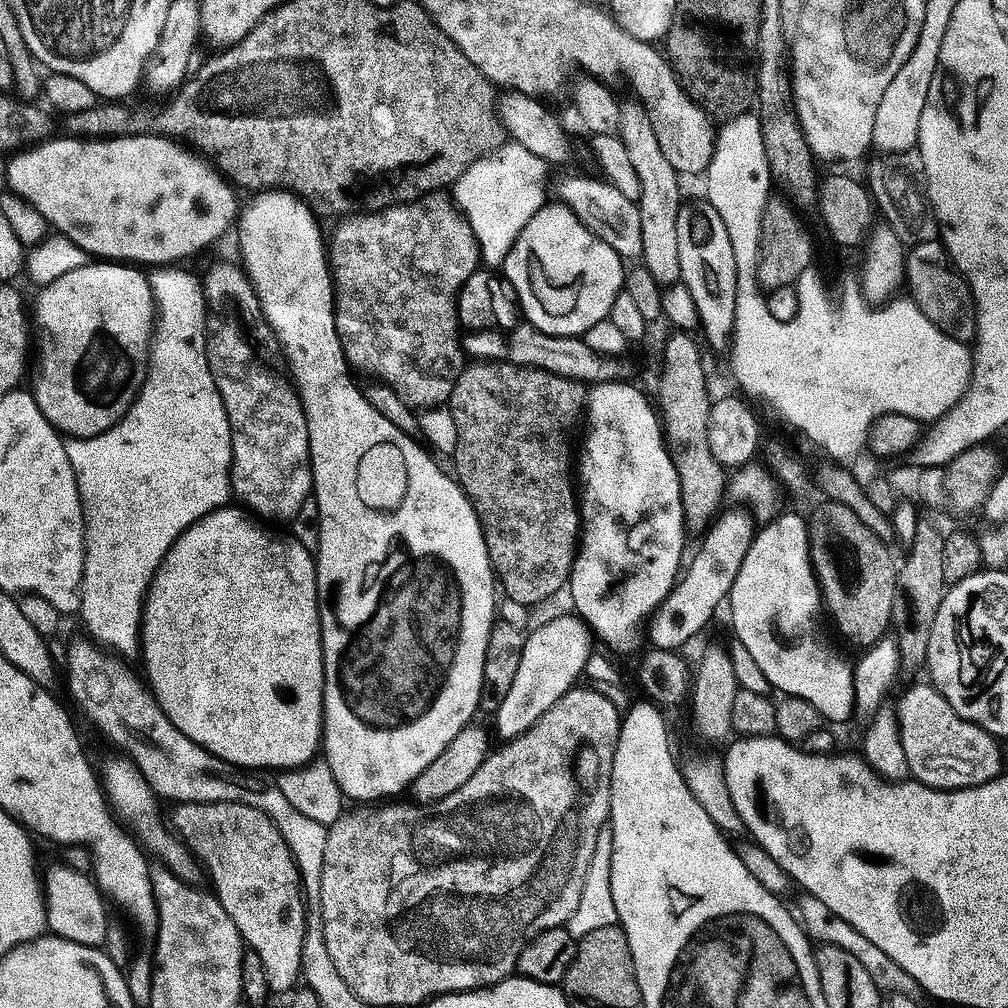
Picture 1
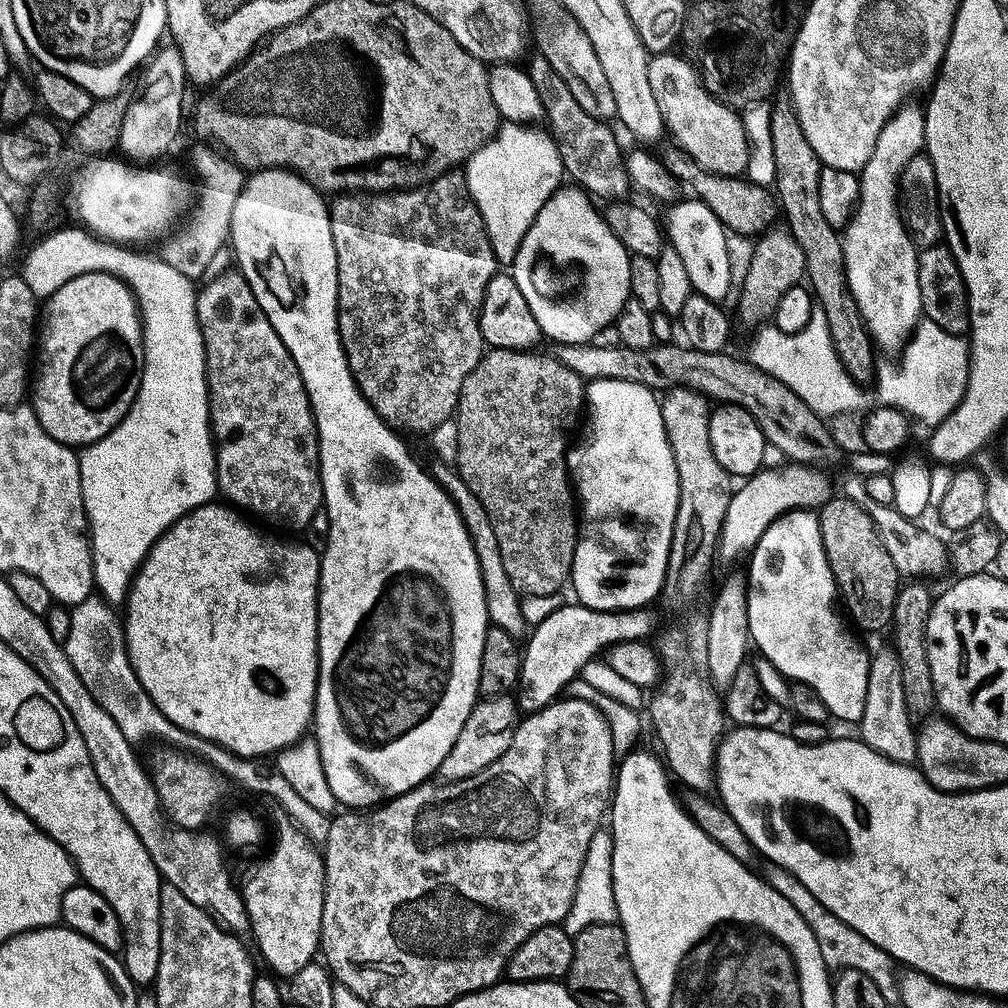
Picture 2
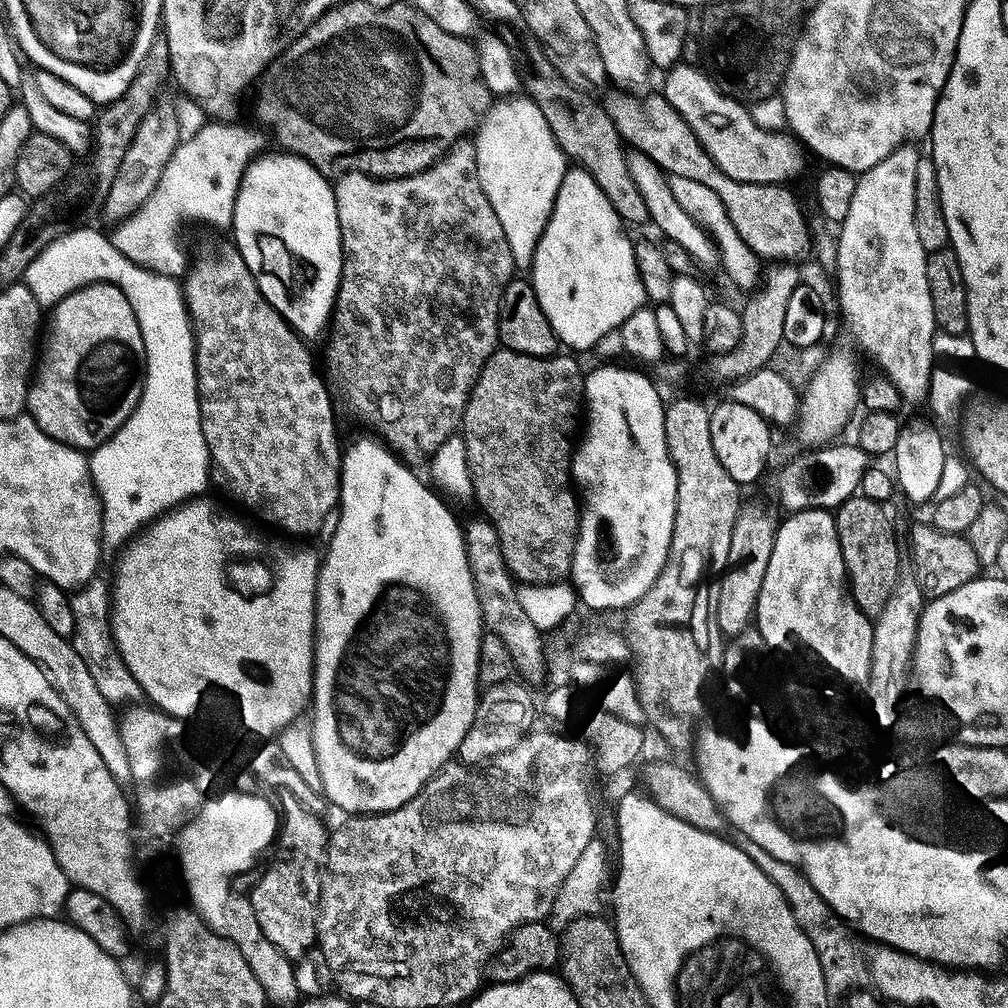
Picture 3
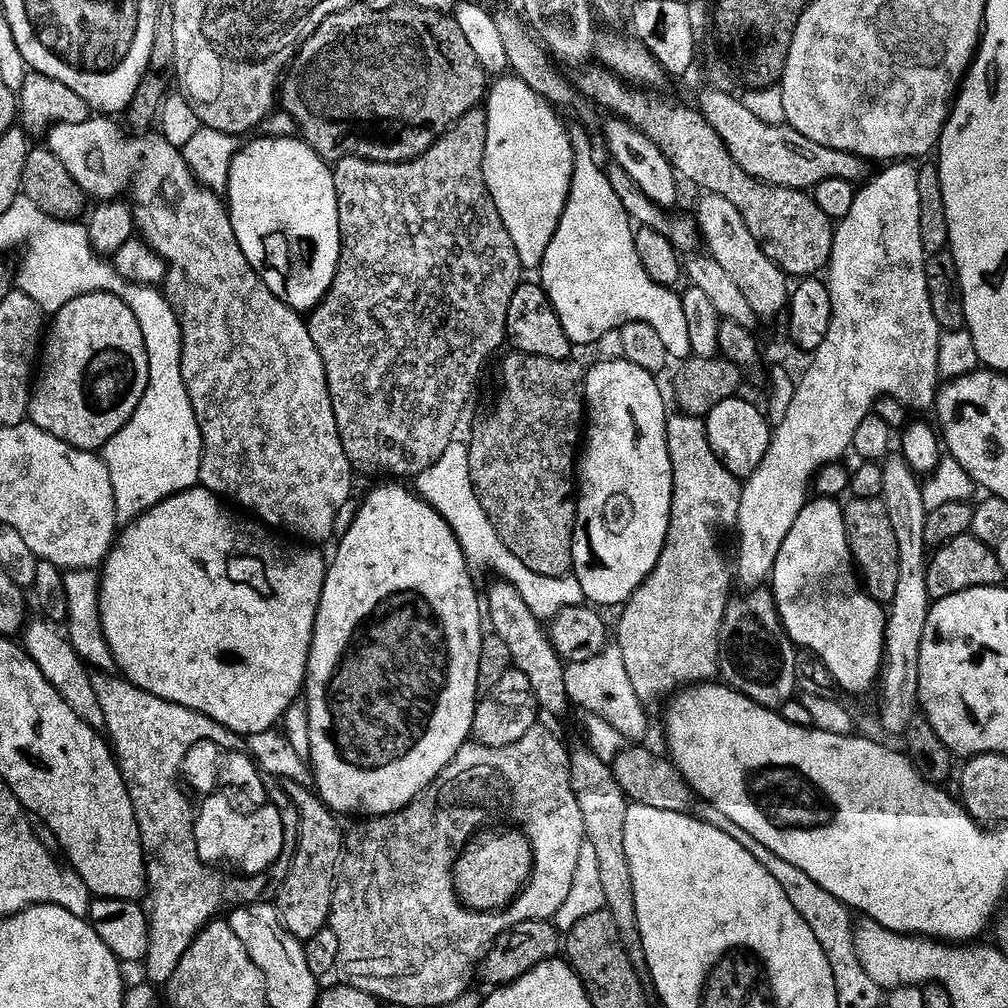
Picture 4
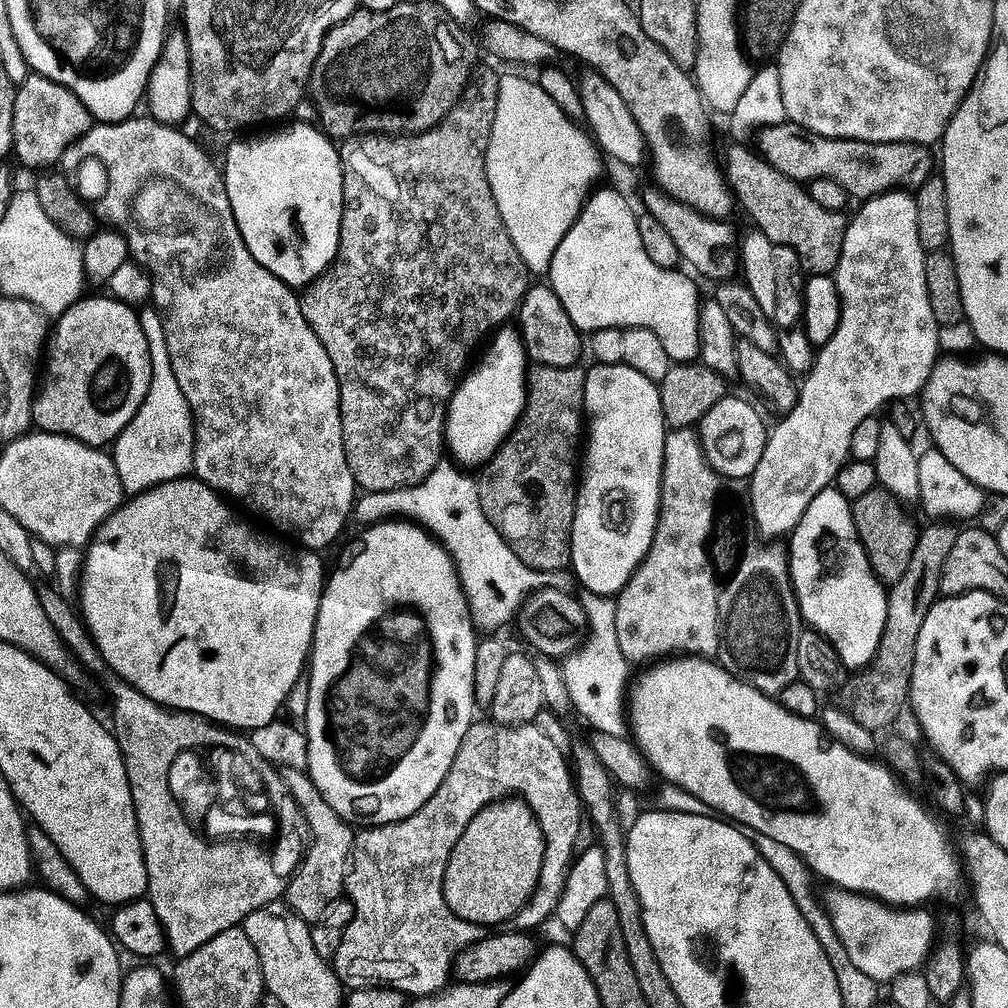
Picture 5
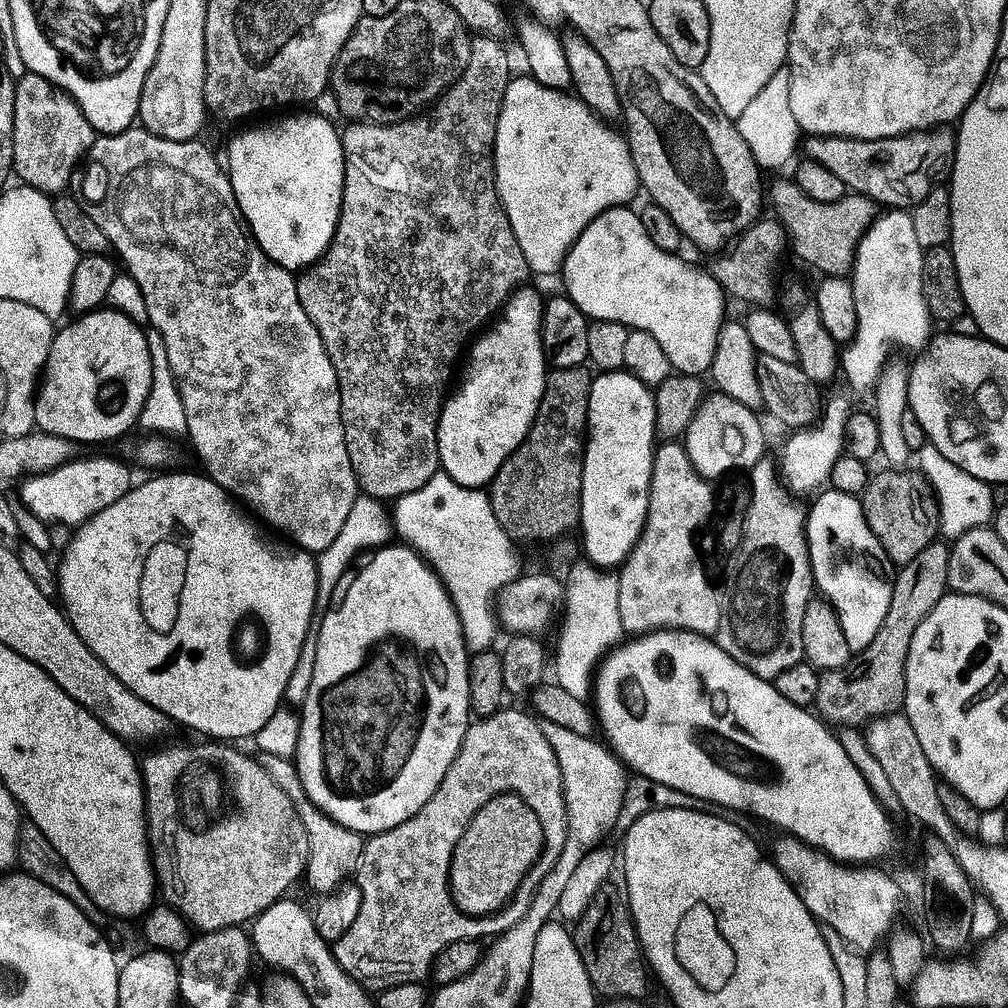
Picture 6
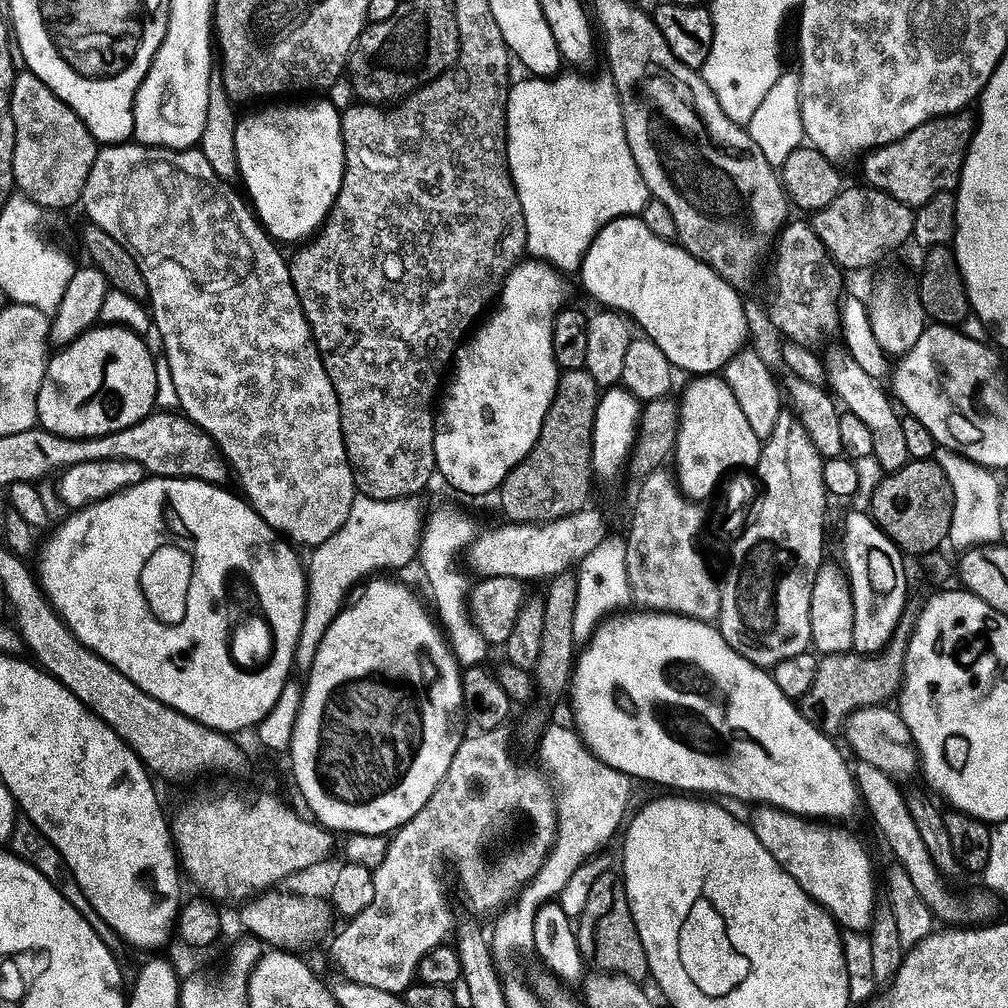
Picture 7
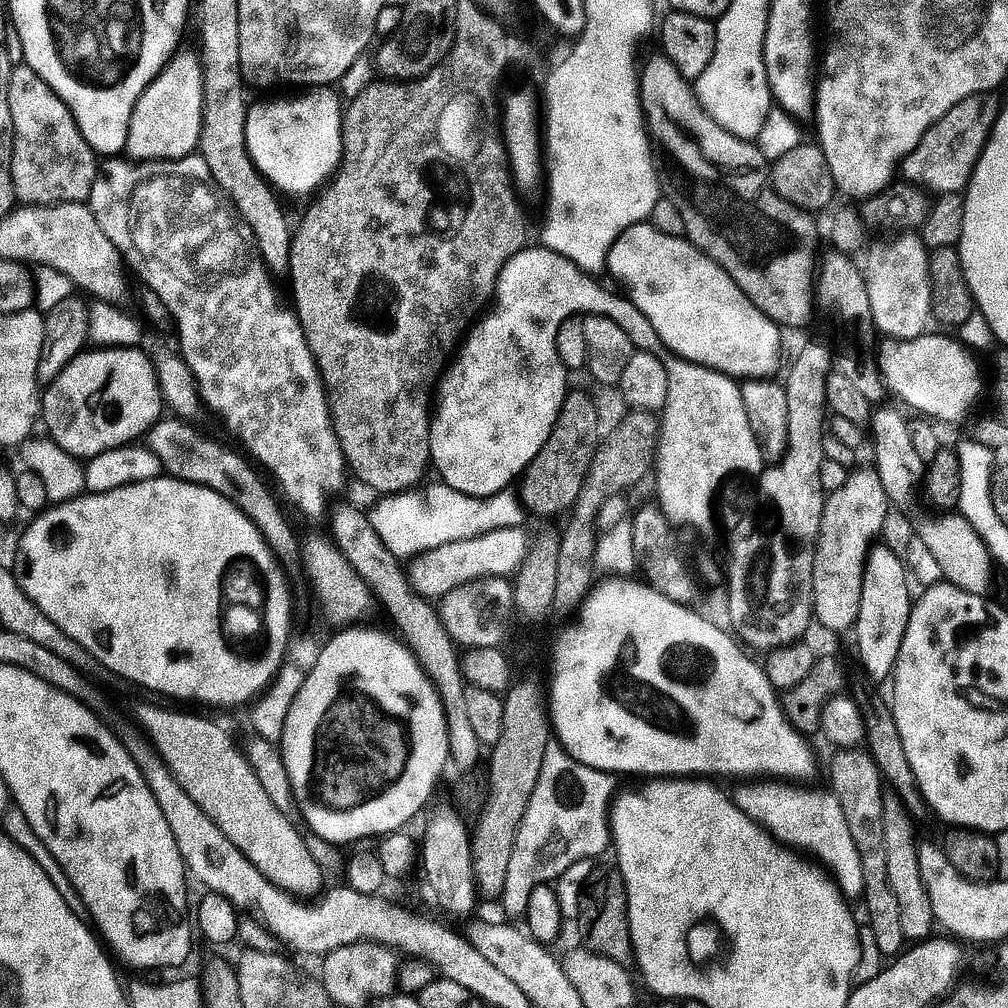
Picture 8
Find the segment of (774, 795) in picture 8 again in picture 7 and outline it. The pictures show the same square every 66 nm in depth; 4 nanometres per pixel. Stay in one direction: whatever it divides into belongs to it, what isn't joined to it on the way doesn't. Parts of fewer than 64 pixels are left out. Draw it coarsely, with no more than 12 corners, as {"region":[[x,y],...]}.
{"region":[[760,806],[750,827],[835,918],[864,934],[876,872],[844,826]]}

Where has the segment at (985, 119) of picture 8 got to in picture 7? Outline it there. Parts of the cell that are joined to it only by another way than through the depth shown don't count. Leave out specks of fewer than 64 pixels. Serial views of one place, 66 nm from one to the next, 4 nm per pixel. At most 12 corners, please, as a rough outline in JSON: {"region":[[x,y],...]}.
{"region":[[938,116],[867,153],[863,179],[919,210],[955,193],[973,131]]}

